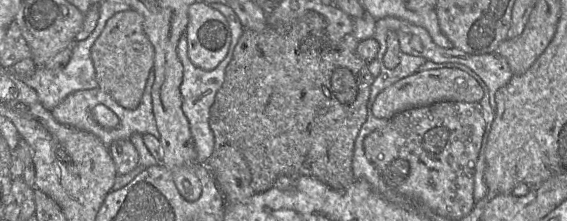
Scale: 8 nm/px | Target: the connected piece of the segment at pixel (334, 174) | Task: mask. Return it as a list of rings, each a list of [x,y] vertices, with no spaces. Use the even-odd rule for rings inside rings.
[[[295,23],[287,34],[278,34],[267,27],[262,32],[245,29],[240,37],[232,59],[226,67],[224,82],[216,93],[209,111],[209,126],[214,135],[214,148],[206,165],[221,191],[225,203],[247,201],[255,194],[265,192],[273,186],[291,183],[291,179],[288,180],[290,176],[310,176],[333,190],[344,190],[355,180],[352,171],[354,142],[367,118],[367,104],[375,78],[369,71],[368,63],[355,52],[354,42],[349,40],[339,43],[329,42],[325,35],[320,35],[321,29],[319,27],[318,32],[315,32]]]

